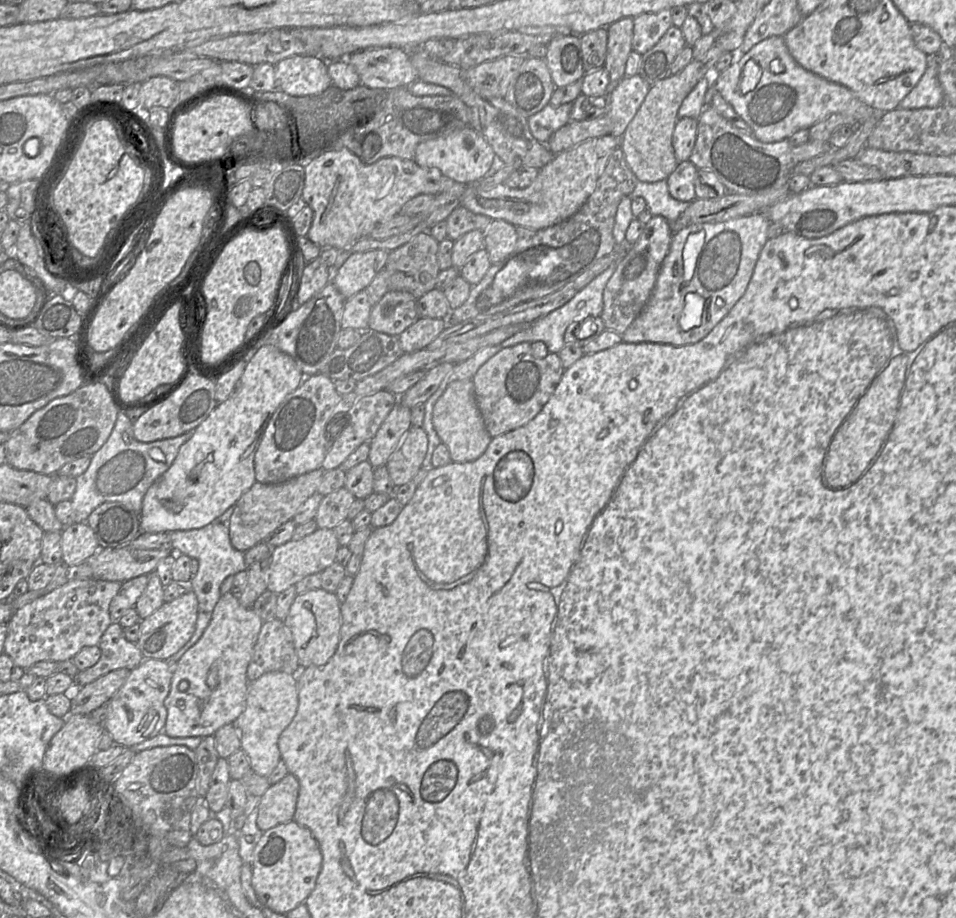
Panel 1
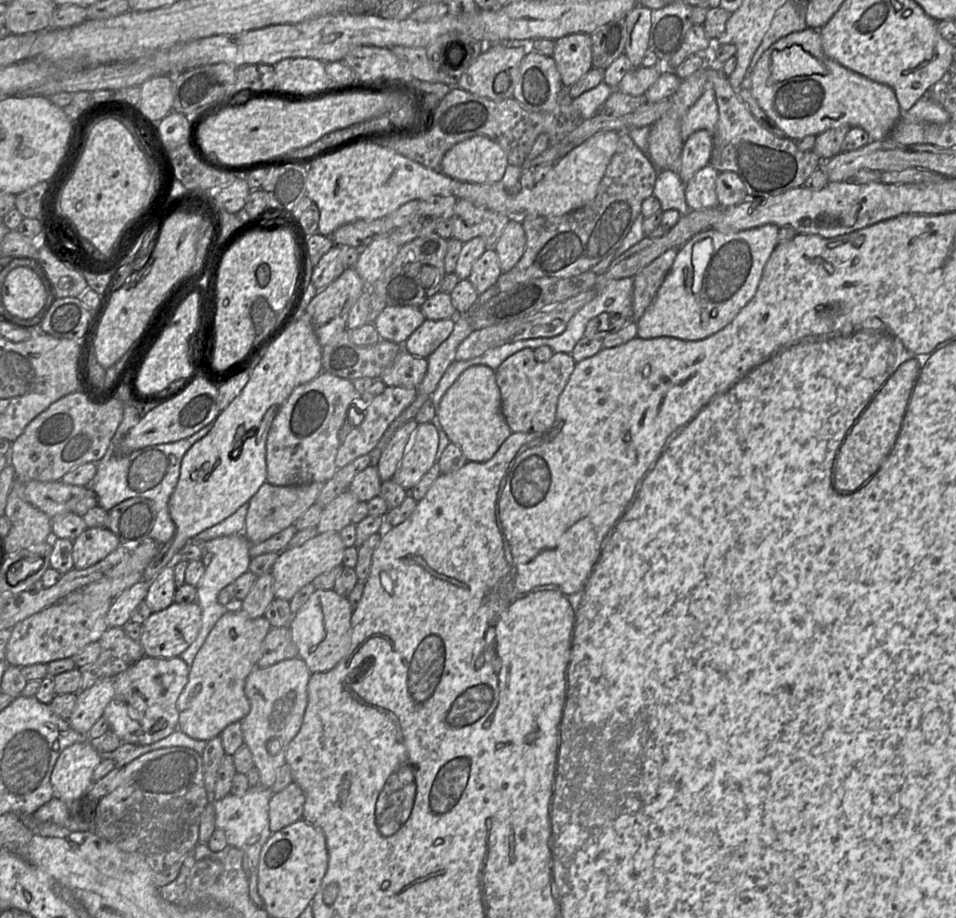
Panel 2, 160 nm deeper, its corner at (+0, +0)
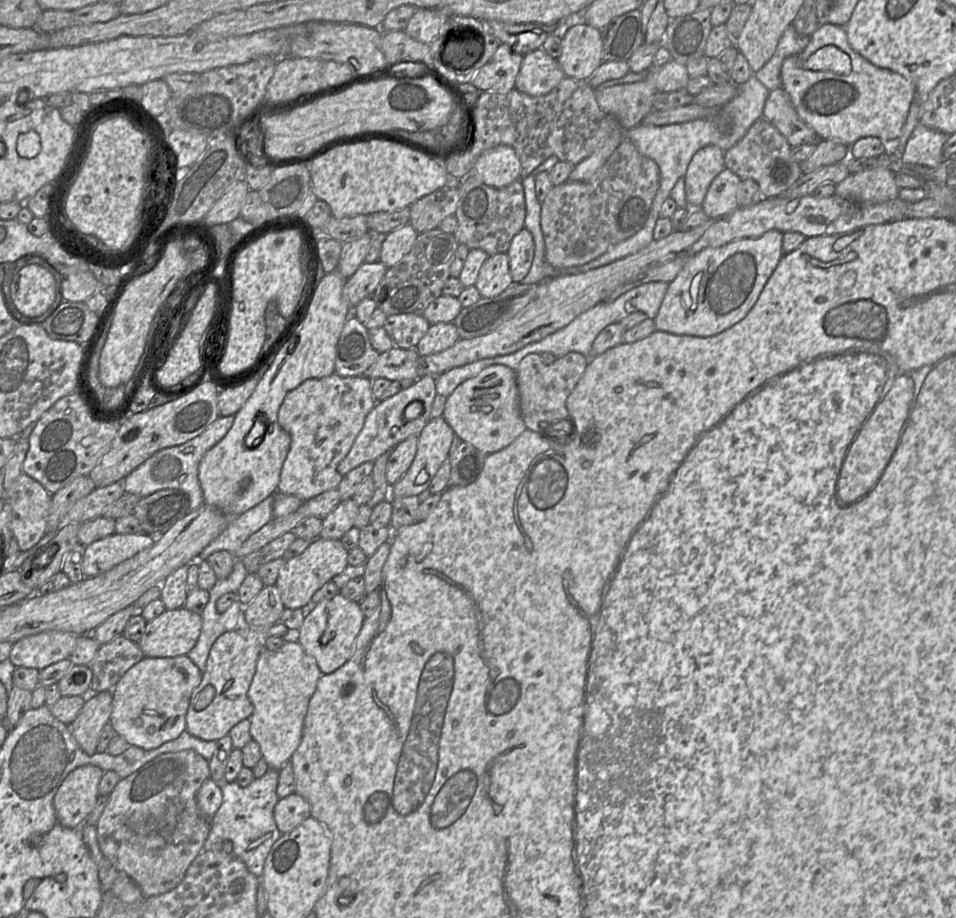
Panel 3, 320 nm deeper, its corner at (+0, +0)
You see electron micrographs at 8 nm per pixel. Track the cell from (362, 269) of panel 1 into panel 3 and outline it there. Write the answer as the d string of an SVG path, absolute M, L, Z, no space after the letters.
M409 223L390 232L382 244L379 261L387 268L395 266L409 253L417 236Z

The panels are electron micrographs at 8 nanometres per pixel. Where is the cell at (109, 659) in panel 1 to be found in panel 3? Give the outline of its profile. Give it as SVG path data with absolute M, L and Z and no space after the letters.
M124 635L100 645L90 663L93 673L90 692L111 691L122 676L143 658L139 645Z

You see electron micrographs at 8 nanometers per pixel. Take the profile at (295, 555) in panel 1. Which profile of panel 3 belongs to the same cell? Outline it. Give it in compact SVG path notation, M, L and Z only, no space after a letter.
M318 537L299 555L286 560L280 568L275 586L281 600L288 609L308 609L315 592L333 577L340 574L348 565L348 551L339 539L323 539Z

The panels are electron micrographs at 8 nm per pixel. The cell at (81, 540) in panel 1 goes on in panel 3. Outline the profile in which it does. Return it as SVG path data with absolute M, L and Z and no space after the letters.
M118 534L106 536L85 547L82 570L85 577L102 574L137 553L150 548L155 538L148 534Z

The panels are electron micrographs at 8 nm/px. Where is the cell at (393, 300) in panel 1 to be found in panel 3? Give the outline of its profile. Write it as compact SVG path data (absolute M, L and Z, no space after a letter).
M404 313L388 316L383 328L394 346L401 349L415 349L430 325L423 315Z

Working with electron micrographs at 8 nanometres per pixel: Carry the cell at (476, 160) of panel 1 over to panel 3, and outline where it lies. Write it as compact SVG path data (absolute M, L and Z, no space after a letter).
M498 145L478 157L471 175L490 187L502 188L520 179L521 163L513 148Z

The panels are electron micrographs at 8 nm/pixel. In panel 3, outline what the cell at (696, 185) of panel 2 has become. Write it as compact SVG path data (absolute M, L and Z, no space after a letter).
M725 168L712 181L701 205L702 211L710 218L719 218L739 208L736 192L741 178Z

